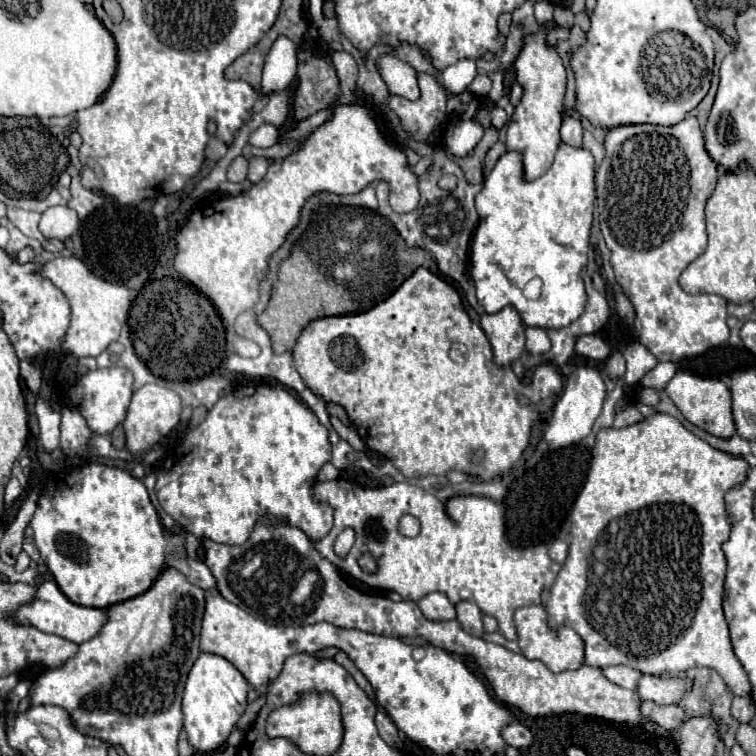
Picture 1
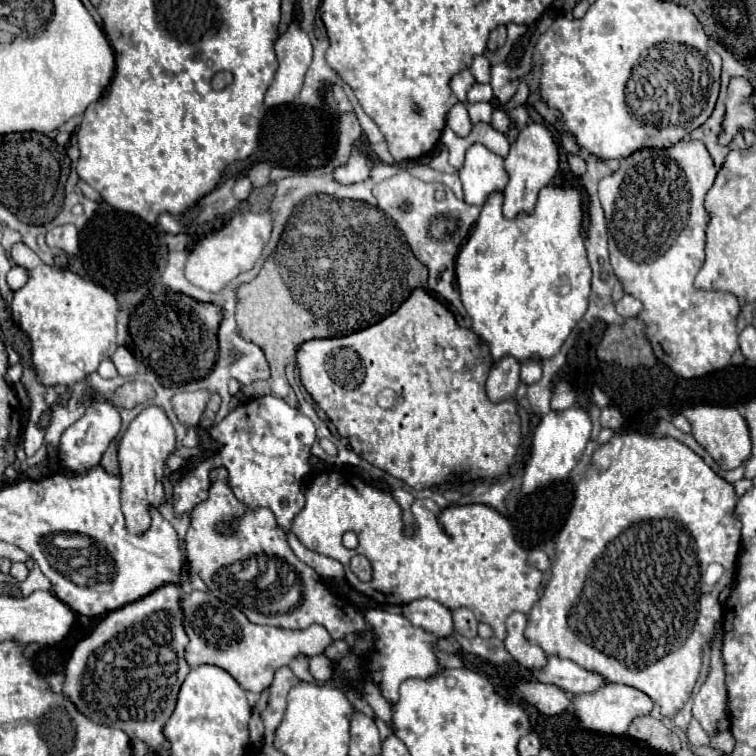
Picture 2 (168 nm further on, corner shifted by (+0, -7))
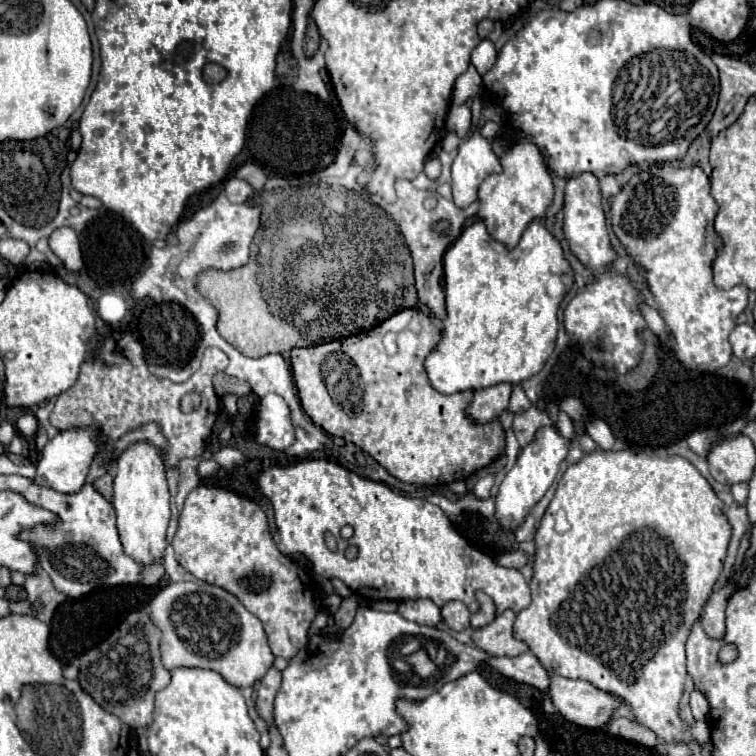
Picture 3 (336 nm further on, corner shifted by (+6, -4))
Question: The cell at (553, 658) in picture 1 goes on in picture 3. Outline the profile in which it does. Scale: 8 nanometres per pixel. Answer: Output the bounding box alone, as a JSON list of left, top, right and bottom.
[471,610,529,656]

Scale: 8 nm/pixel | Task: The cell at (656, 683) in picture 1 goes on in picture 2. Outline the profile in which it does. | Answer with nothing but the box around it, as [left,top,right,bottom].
[573,683,655,735]

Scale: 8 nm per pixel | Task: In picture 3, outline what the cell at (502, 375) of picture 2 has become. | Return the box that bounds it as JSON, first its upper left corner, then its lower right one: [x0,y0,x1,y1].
[465,384,511,424]

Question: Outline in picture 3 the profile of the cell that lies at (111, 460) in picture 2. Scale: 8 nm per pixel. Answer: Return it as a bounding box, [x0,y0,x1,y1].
[93,476,113,500]

